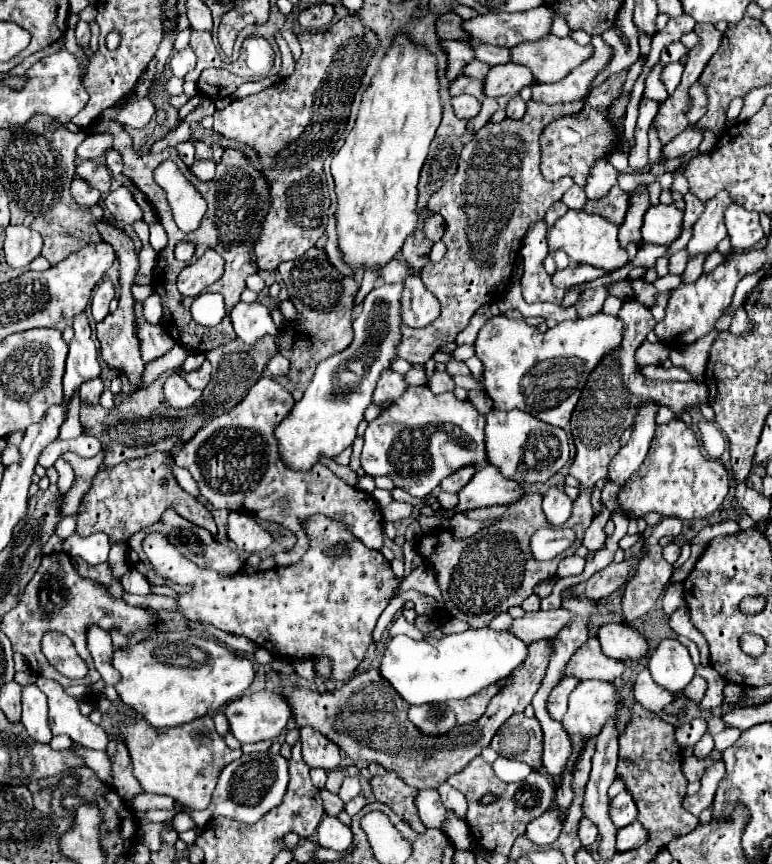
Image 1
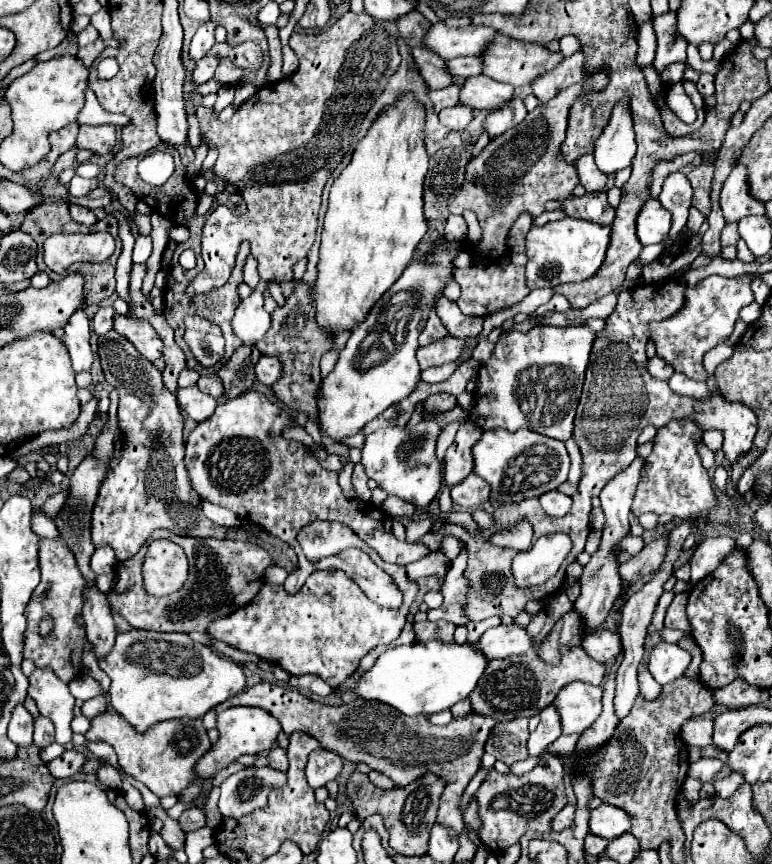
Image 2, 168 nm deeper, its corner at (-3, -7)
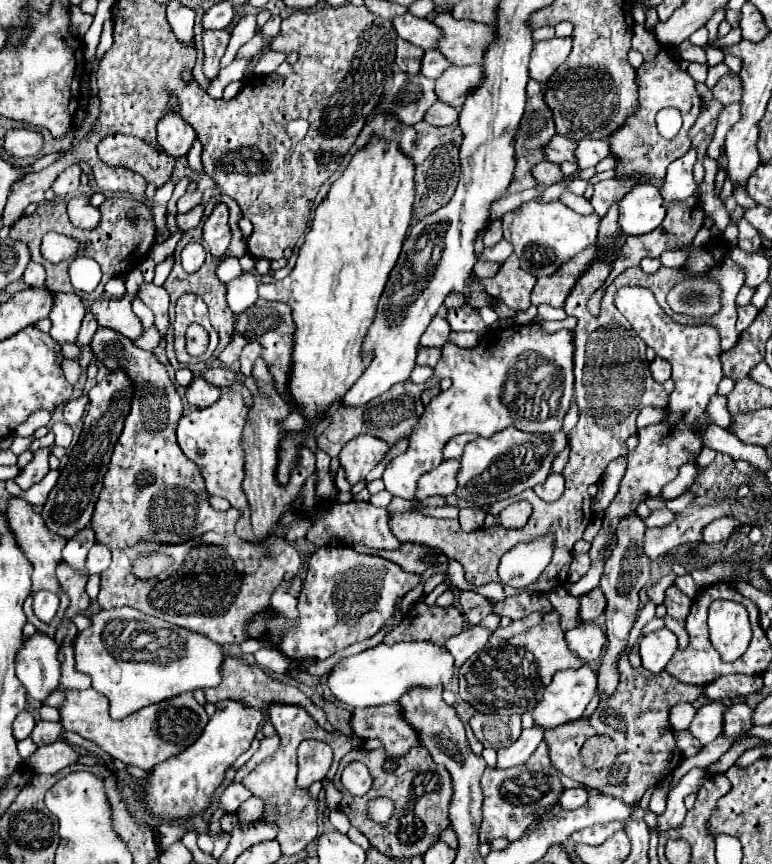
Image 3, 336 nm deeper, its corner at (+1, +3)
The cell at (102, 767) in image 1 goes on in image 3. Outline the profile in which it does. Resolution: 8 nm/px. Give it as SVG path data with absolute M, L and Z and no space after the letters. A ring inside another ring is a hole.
M56 741L52 745L38 747L38 751L26 759L26 763L32 767L34 773L46 773L54 775L60 769L64 769L70 763L78 761L78 751L68 741Z

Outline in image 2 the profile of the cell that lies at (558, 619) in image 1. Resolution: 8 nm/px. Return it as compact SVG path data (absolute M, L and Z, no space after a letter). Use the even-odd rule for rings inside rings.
M498 625L494 629L488 629L478 641L470 645L486 659L504 659L508 655L522 655L524 651L528 651L532 641L528 639L526 629L518 625Z

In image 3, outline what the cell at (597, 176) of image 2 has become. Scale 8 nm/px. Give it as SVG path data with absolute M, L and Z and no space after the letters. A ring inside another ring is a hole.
M556 135L550 141L550 145L546 147L546 159L552 163L558 163L558 165L564 161L576 163L576 141Z

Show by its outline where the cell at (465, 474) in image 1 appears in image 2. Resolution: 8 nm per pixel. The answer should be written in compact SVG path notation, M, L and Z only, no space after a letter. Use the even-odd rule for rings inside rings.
M464 423L454 443L448 447L444 457L444 479L452 487L452 483L460 483L460 479L468 477L472 473L472 447L482 437L482 431L478 427L470 427L470 423Z

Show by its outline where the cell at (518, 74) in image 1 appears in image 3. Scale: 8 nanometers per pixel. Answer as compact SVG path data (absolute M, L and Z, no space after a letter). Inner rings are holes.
M480 65L450 67L448 71L442 73L440 79L436 79L436 95L444 103L460 107L482 79L484 79L484 67Z

